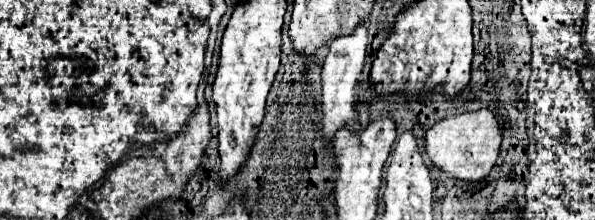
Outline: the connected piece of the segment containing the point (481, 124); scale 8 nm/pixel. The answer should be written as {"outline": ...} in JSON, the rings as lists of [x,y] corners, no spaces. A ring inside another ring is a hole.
{"outline":[[[488,109],[454,115],[438,121],[426,131],[426,153],[434,167],[442,169],[446,175],[458,181],[482,181],[494,167],[500,151],[502,133]]]}

